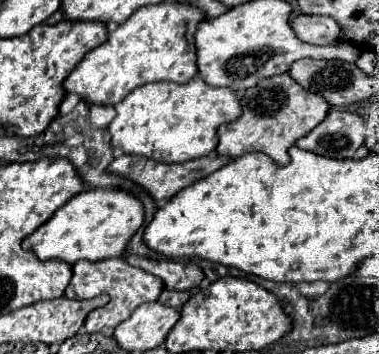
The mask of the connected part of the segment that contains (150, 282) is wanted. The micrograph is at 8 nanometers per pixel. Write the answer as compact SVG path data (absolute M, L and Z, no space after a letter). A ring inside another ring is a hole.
M115 257L115 259L97 261L97 263L77 261L73 265L73 277L71 277L69 287L65 289L65 297L67 299L91 299L101 293L107 293L111 297L109 305L105 305L101 309L93 309L85 319L83 329L87 333L97 333L97 331L113 329L117 323L125 321L139 305L149 303L149 301L157 301L161 291L163 291L161 279L147 275L145 271L141 271L137 267L131 267L123 257ZM71 295L79 295L79 297L71 297Z

